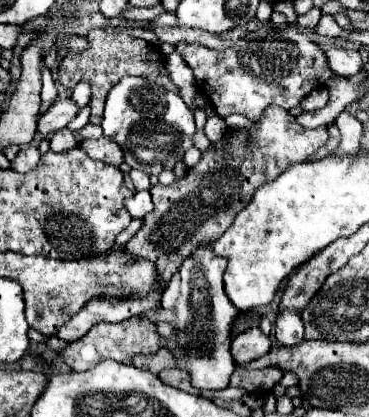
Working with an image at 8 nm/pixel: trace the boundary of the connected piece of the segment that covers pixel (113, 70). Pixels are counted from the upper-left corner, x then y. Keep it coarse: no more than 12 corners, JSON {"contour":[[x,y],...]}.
{"contour":[[89,31],[89,47],[63,57],[57,81],[91,83],[89,123],[125,75],[179,93],[157,45],[127,33]]}

